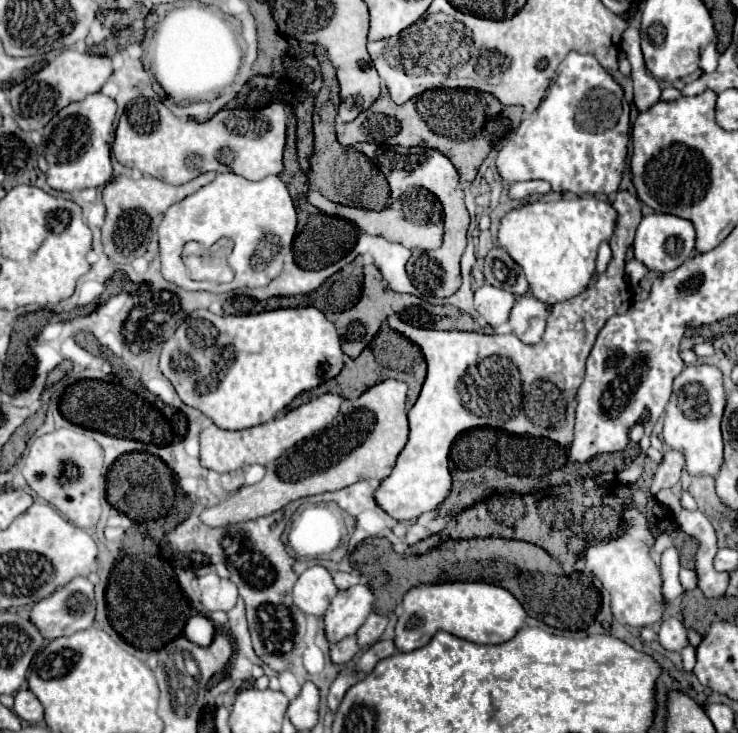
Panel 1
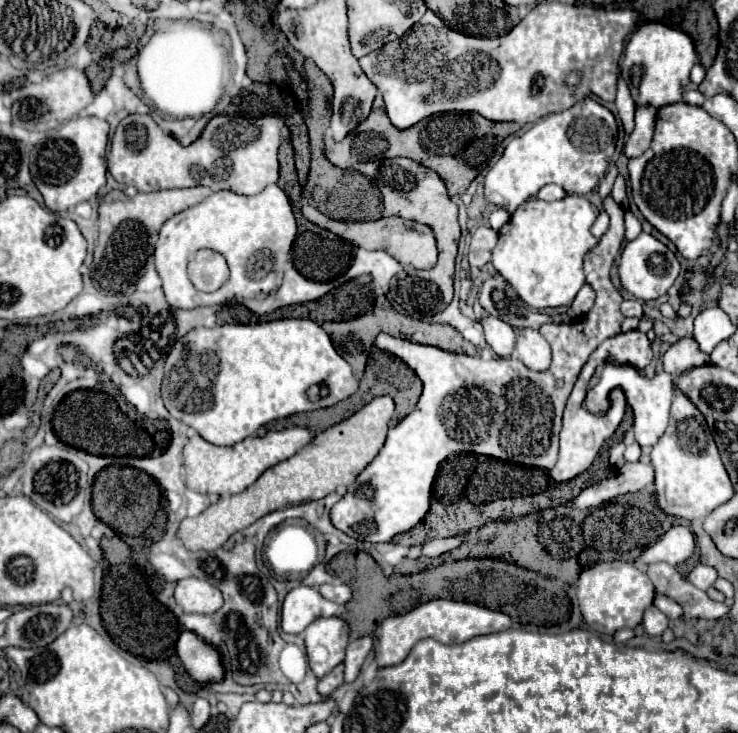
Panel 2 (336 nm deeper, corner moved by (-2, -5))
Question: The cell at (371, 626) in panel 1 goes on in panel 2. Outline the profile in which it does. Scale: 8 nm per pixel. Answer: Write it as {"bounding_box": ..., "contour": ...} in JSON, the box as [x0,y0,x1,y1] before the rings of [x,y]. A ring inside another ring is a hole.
{"bounding_box":[344,636,372,684],"contour":[[[370,636],[358,638],[358,640],[348,644],[346,658],[344,658],[344,682],[350,684],[350,682],[356,680],[356,676],[360,672],[360,666],[362,666],[362,662],[368,656],[370,650],[372,650],[372,638]]]}

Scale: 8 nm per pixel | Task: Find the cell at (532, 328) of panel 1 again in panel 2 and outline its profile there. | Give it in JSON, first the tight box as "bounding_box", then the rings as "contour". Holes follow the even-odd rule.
{"bounding_box":[516,328,552,372],"contour":[[[524,328],[518,334],[516,342],[516,358],[524,362],[530,370],[544,372],[552,362],[552,350],[546,338],[532,328]]]}

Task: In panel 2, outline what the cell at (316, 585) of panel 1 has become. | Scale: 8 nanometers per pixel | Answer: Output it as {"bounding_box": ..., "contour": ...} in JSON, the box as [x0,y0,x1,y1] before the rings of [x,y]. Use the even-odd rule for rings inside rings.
{"bounding_box":[282,586,338,634],"contour":[[[298,586],[290,590],[282,602],[282,630],[288,634],[302,634],[316,618],[336,616],[338,606],[320,596],[316,588]]]}

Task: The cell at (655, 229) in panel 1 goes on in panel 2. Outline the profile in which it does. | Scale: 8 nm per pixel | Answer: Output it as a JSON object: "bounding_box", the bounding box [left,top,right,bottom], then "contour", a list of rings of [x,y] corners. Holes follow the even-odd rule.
{"bounding_box":[618,232,680,300],"contour":[[[644,232],[636,240],[626,244],[618,262],[620,284],[638,300],[654,300],[666,294],[668,288],[674,284],[678,272],[680,272],[680,264],[676,256],[662,242],[658,242],[654,236],[644,234]]]}

